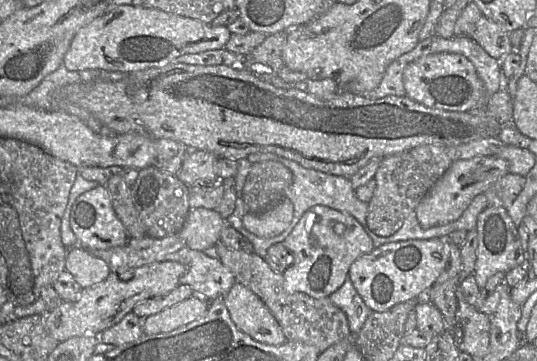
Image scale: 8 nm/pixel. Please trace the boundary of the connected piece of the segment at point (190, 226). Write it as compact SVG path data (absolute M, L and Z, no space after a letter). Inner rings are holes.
M190 208L179 235L190 249L204 251L220 242L221 230L226 225L227 221L216 210Z

